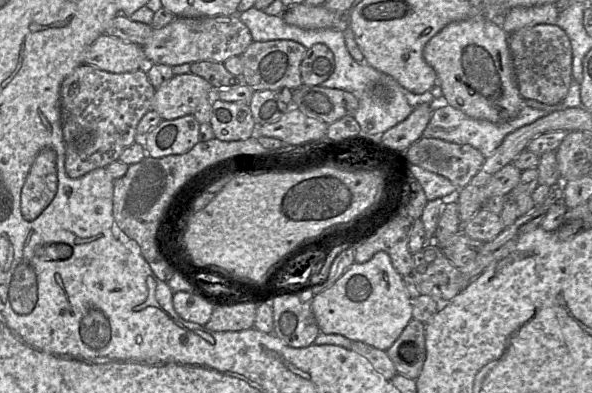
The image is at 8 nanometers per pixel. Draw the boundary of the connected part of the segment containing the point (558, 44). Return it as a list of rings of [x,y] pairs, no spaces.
[[[539,24],[508,34],[508,45],[519,93],[523,99],[533,99],[546,105],[556,105],[567,95],[572,82],[572,49],[566,33],[557,25]]]

